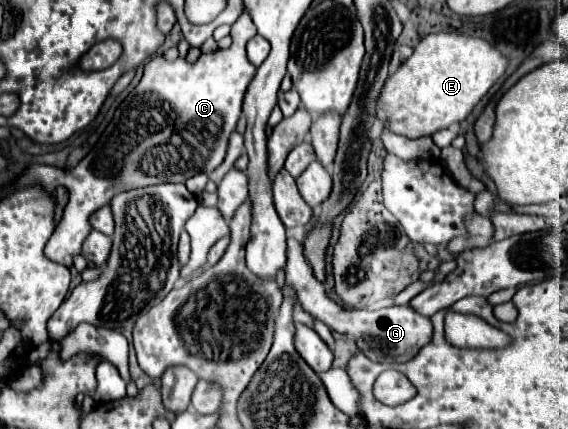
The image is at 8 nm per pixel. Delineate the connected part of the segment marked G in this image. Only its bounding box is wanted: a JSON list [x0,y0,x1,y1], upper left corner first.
[287,237,433,363]

